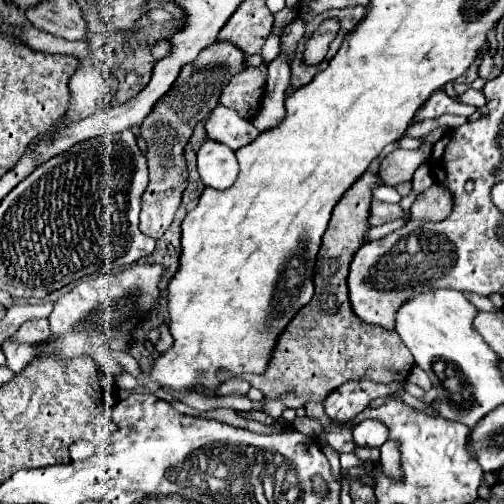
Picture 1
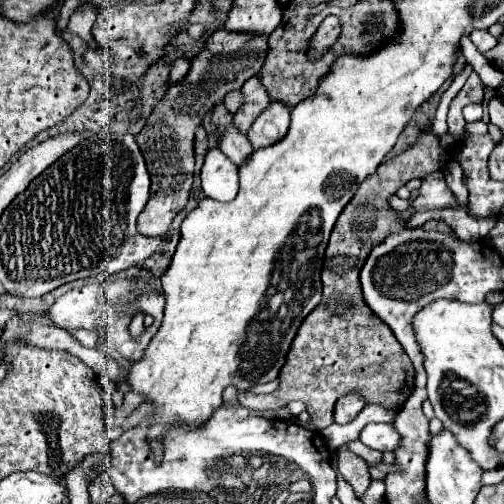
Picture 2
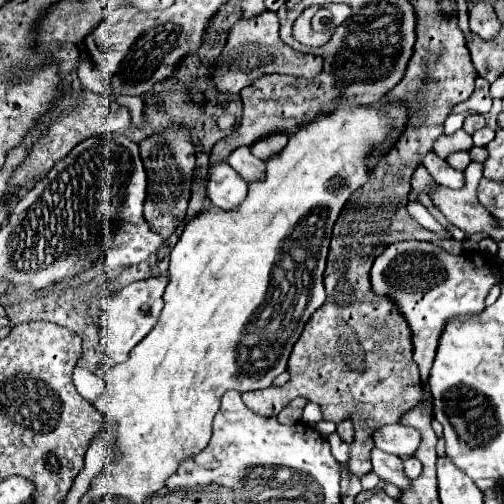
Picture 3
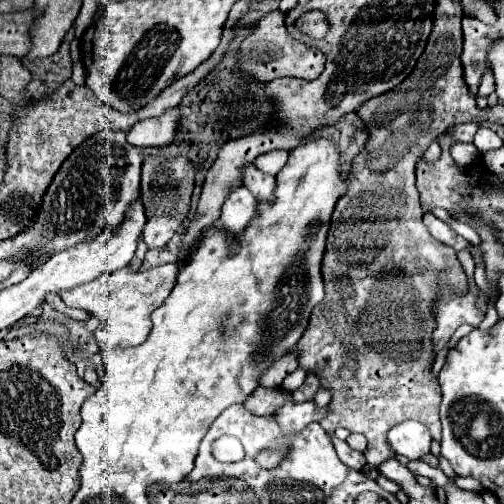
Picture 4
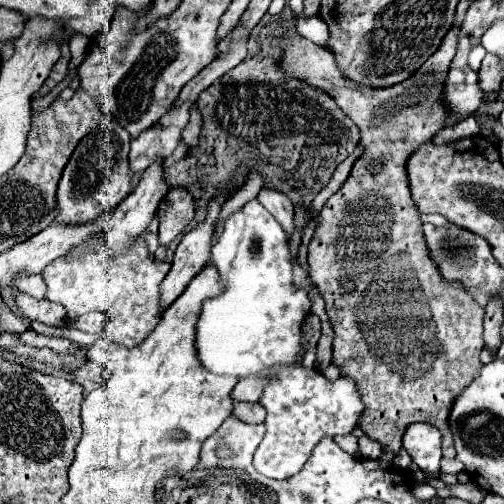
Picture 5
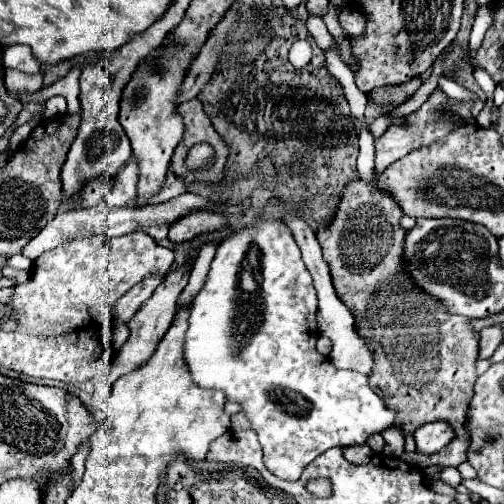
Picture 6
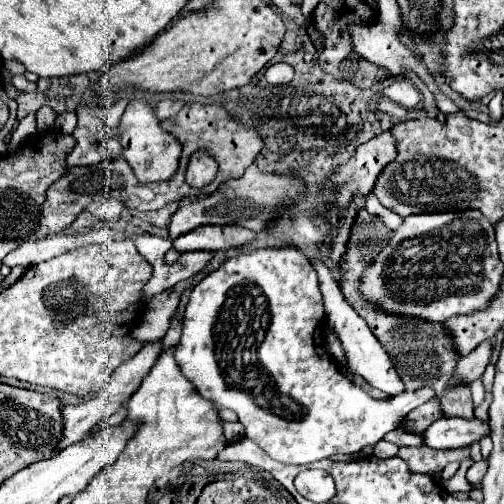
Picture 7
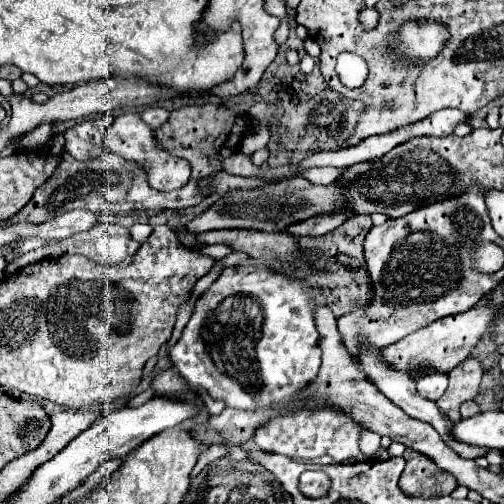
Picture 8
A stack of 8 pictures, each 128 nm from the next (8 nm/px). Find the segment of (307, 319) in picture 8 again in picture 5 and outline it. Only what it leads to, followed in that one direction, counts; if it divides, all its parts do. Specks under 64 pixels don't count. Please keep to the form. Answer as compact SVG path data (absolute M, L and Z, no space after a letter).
M250 200L240 212L226 220L224 232L212 246L210 262L218 268L220 282L224 290L220 296L208 298L202 304L196 324L196 352L202 368L220 376L236 376L238 380L246 376L266 378L260 404L266 408L266 436L254 454L254 468L276 480L286 480L298 474L304 462L312 456L312 448L322 438L346 436L358 428L358 420L364 412L364 402L356 390L354 380L336 378L328 380L324 372L316 368L304 368L304 348L302 348L302 324L310 314L312 300L306 290L294 286L294 256L290 252L288 234L276 222L272 214L258 200Z

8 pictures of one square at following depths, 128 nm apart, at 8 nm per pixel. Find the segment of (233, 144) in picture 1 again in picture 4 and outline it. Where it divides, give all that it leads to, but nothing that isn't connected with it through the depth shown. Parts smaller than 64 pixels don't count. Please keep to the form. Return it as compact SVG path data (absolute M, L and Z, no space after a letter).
M248 164L244 168L244 186L254 194L254 198L272 202L274 200L274 188L276 188L274 184L276 184L276 178L260 172L254 164Z

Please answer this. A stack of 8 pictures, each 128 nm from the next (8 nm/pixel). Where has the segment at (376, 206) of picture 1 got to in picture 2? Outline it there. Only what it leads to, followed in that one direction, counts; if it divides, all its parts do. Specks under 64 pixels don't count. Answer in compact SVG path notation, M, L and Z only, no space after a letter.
M436 170L436 172L424 176L420 194L414 200L412 210L424 212L424 210L432 210L432 208L456 208L456 206L460 206L460 204L458 204L456 196L452 194L452 190L446 186L444 172Z

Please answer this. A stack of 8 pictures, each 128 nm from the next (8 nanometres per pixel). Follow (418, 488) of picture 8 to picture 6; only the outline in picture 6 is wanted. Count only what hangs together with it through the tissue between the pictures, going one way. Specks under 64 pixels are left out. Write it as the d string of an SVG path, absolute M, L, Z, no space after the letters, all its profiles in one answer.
M356 180L344 188L342 202L334 220L318 232L318 242L324 252L324 260L330 266L334 288L338 298L350 308L356 316L358 332L370 344L374 352L374 372L370 376L372 390L384 398L390 408L398 410L396 424L404 424L404 434L414 432L418 426L434 420L448 420L452 426L460 426L460 436L450 442L450 446L442 448L432 456L412 454L414 466L418 460L418 468L428 468L434 464L440 466L460 466L466 462L468 436L464 432L464 416L468 410L468 400L472 400L474 382L476 382L476 356L478 356L478 334L472 328L472 320L466 316L452 316L444 310L444 306L432 296L414 288L410 276L404 272L402 252L404 252L404 236L406 230L400 228L402 210L400 206L378 188L370 190L364 182Z

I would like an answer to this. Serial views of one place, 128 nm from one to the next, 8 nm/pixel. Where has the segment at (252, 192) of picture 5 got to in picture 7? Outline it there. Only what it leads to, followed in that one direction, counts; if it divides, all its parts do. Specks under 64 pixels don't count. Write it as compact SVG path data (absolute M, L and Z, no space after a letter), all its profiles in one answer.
M176 314L176 316L172 318L172 326L170 326L170 330L168 330L166 336L162 338L162 352L177 345L180 334L182 334L182 328L180 328L180 316Z

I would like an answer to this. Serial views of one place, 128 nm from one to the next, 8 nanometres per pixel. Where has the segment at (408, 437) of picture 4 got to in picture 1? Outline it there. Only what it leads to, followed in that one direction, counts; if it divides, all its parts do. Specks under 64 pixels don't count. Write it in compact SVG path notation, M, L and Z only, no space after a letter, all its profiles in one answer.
M364 420L360 422L354 430L354 442L358 446L378 446L384 444L388 440L388 428L384 428L384 424L380 424L378 420Z

